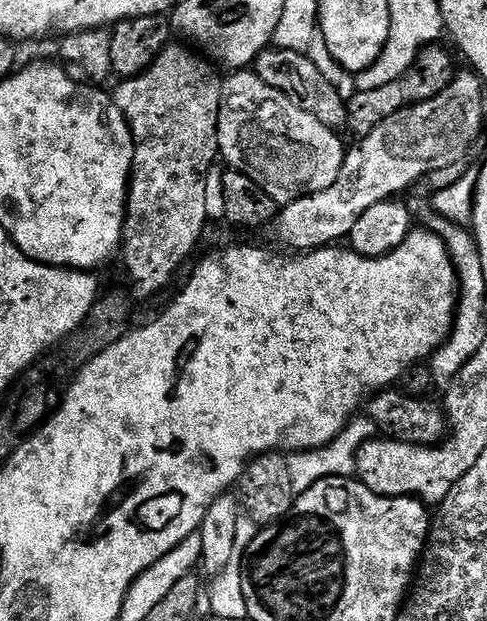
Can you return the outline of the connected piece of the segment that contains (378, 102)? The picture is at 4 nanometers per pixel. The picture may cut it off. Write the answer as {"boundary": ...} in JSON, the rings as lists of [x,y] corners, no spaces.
{"boundary":[[[434,43],[423,48],[418,54],[418,58],[410,66],[410,70],[406,70],[406,74],[402,74],[402,78],[398,78],[378,90],[359,90],[355,96],[347,97],[347,131],[352,131],[356,138],[369,136],[378,125],[386,122],[386,118],[390,118],[390,114],[403,108],[409,108],[412,104],[426,102],[437,96],[442,90],[446,90],[446,86],[454,75],[454,67],[452,68],[451,54],[440,47],[439,43]]]}

